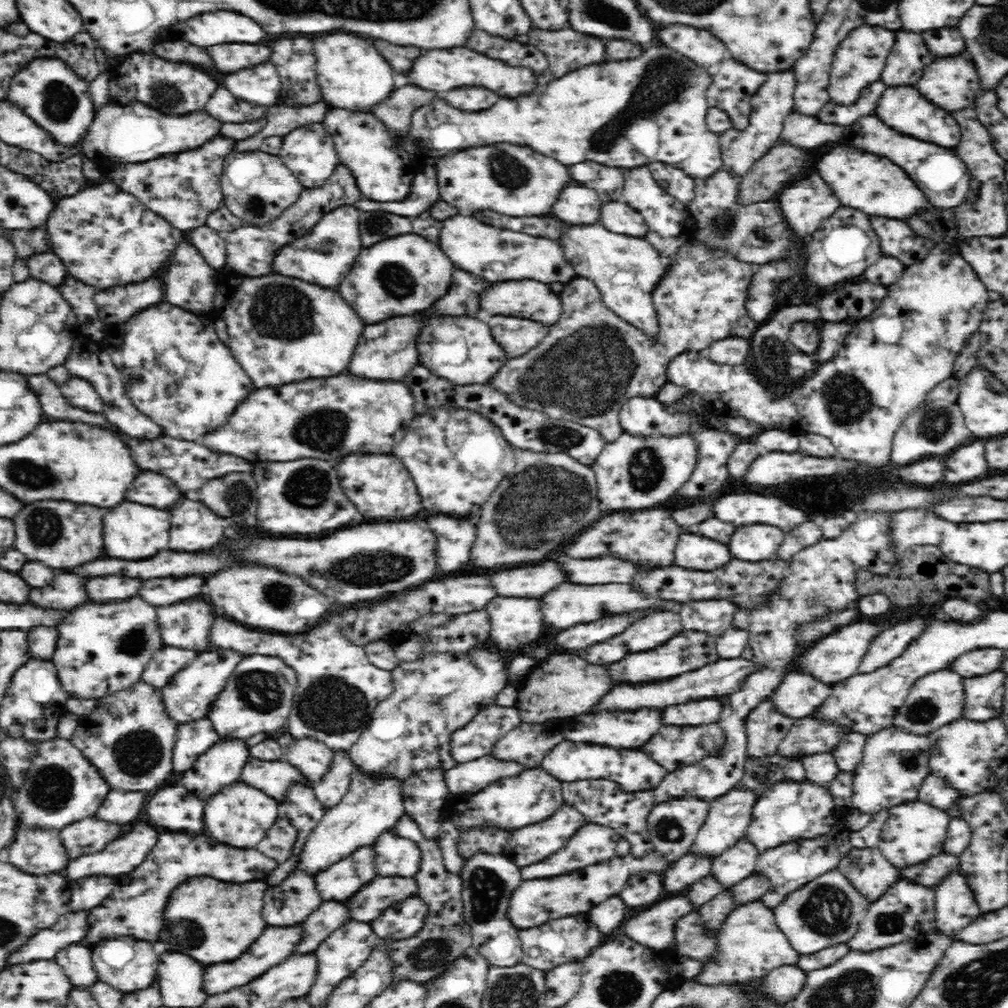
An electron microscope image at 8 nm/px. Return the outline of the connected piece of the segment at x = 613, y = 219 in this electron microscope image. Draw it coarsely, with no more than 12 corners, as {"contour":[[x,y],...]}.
{"contour":[[620,202],[604,204],[600,224],[616,234],[642,238],[644,215]]}

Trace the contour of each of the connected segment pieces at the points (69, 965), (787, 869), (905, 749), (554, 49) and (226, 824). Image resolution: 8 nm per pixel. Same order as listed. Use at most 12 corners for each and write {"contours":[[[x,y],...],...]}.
{"contours":[[[74,943],[55,961],[75,988],[99,981],[92,948]],[[841,820],[822,836],[762,853],[754,873],[770,877],[760,899],[787,894],[836,869],[852,850]],[[868,735],[853,808],[916,801],[931,775],[927,735]],[[570,28],[528,31],[556,78],[604,62],[604,38]],[[238,782],[206,802],[206,828],[256,848],[278,820],[278,800]]]}

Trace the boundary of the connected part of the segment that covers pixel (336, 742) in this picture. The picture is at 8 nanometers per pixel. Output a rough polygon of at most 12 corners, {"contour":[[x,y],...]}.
{"contour":[[220,618],[211,646],[295,670],[292,740],[346,752],[394,685],[338,622],[264,634]]}

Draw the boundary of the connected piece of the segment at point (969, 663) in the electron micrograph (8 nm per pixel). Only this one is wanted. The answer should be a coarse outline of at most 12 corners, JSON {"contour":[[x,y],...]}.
{"contour":[[998,648],[974,650],[950,668],[964,678],[1000,669],[1006,652]]}

